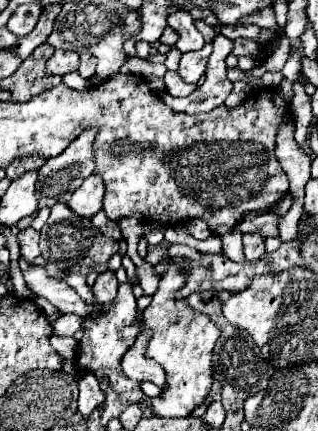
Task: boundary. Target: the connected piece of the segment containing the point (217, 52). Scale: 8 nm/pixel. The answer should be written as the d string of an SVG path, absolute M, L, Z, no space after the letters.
M216 35L214 41L214 51L208 59L206 65L206 81L188 97L172 97L165 93L162 100L166 105L170 105L174 111L182 111L188 115L196 115L196 113L206 113L218 105L222 105L232 89L232 83L226 77L226 55L230 55L232 51L232 43L230 39L226 39L224 35Z

